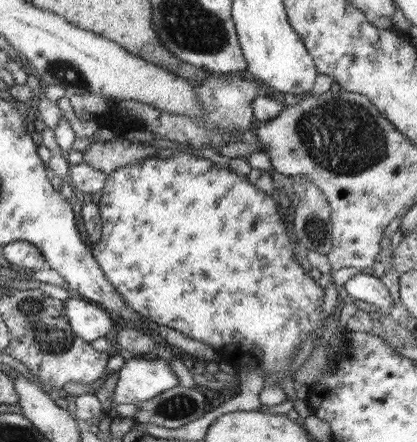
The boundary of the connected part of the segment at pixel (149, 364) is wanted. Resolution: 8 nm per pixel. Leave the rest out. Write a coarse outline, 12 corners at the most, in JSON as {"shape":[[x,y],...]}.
{"shape":[[126,355],[112,403],[138,403],[178,386],[170,362]]}

